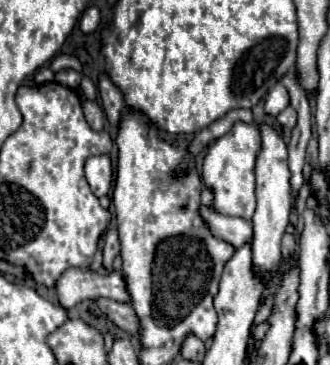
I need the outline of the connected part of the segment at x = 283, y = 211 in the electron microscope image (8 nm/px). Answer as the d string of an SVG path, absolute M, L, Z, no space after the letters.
M267 122L259 126L261 132L261 150L257 154L257 210L253 216L253 264L255 268L267 276L277 268L281 260L281 236L285 234L285 228L289 224L289 212L291 212L291 172L289 172L289 160L287 160L287 144L283 142L281 134Z

